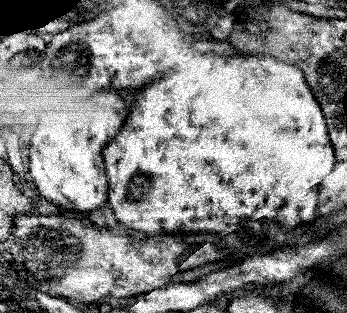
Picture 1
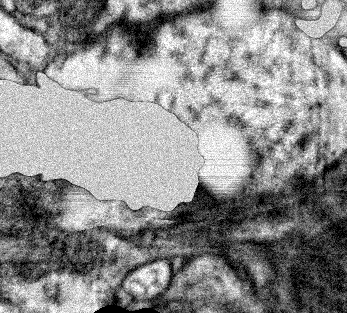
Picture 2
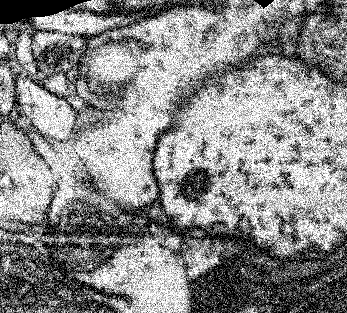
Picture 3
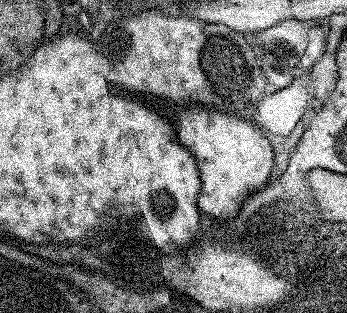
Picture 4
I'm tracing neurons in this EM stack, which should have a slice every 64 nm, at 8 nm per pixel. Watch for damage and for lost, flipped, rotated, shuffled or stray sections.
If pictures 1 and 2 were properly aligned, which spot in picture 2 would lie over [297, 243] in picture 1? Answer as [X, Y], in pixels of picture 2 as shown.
[314, 203]

